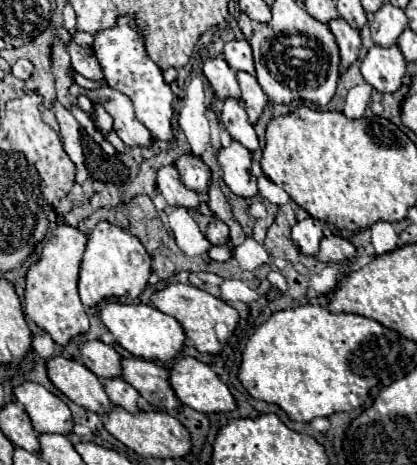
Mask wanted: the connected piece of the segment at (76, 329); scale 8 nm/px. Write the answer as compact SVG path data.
M60 224L54 230L54 238L50 238L36 264L26 272L26 316L34 320L44 332L52 336L56 344L66 344L72 336L84 334L88 330L88 316L78 296L78 278L80 278L80 262L86 248L86 234L70 224Z

